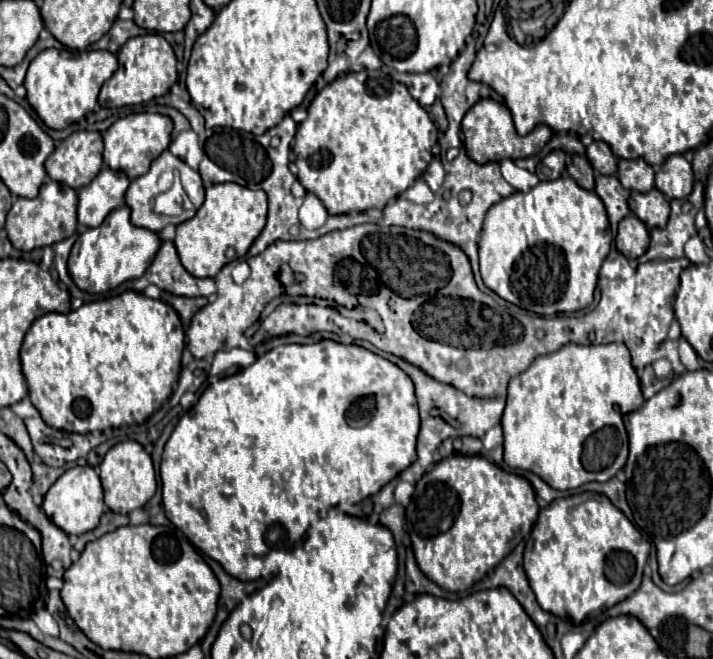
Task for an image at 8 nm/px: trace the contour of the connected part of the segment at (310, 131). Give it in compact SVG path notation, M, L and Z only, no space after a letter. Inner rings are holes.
M358 71L334 79L314 97L306 121L298 125L292 161L302 187L320 197L330 215L344 215L348 211L384 207L390 199L404 193L432 161L436 137L438 129L434 121L430 125L430 115L410 97L404 83L384 71Z

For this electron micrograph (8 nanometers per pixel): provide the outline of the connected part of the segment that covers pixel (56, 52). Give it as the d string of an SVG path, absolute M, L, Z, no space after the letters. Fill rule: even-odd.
M46 49L46 51L38 53L36 59L28 67L28 73L26 73L26 79L24 79L24 87L28 91L26 99L32 105L32 109L38 113L38 117L44 121L44 125L48 125L50 129L64 129L64 127L80 121L86 113L90 113L96 107L100 87L106 79L112 77L116 67L118 67L118 59L110 51L80 51L80 53L74 53L72 49Z

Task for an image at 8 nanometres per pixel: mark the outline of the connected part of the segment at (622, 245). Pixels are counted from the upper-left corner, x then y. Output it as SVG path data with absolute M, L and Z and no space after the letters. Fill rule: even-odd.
M628 215L626 219L620 221L618 225L618 235L616 235L616 249L626 255L628 259L638 259L640 255L646 253L648 249L648 229L636 215Z

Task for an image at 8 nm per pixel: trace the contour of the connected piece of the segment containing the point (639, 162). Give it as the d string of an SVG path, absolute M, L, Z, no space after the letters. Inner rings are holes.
M620 159L616 177L624 189L630 191L650 191L654 187L654 169L642 159Z

